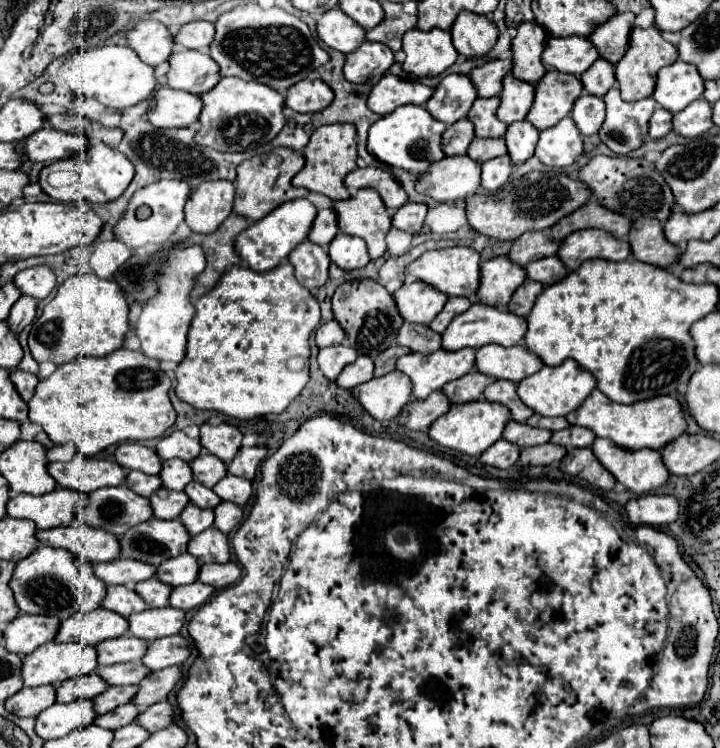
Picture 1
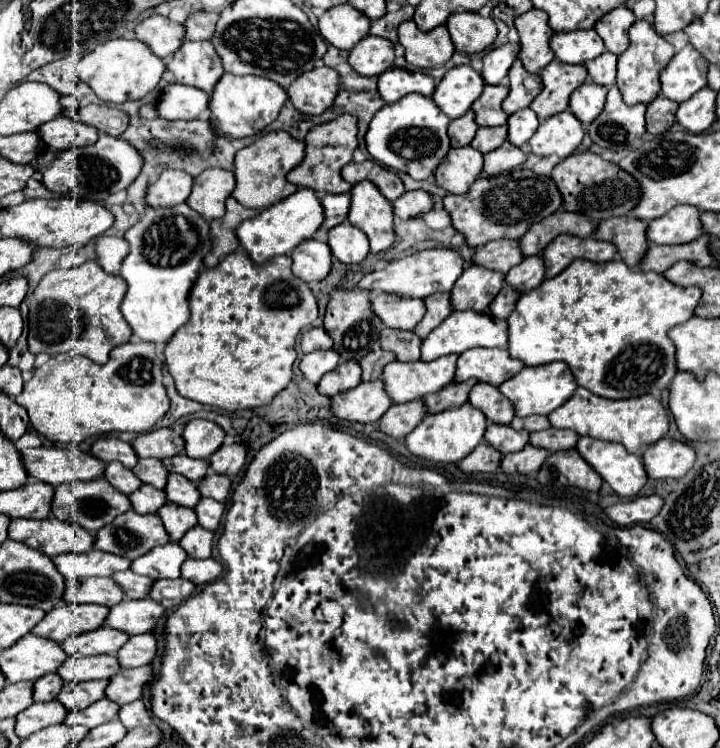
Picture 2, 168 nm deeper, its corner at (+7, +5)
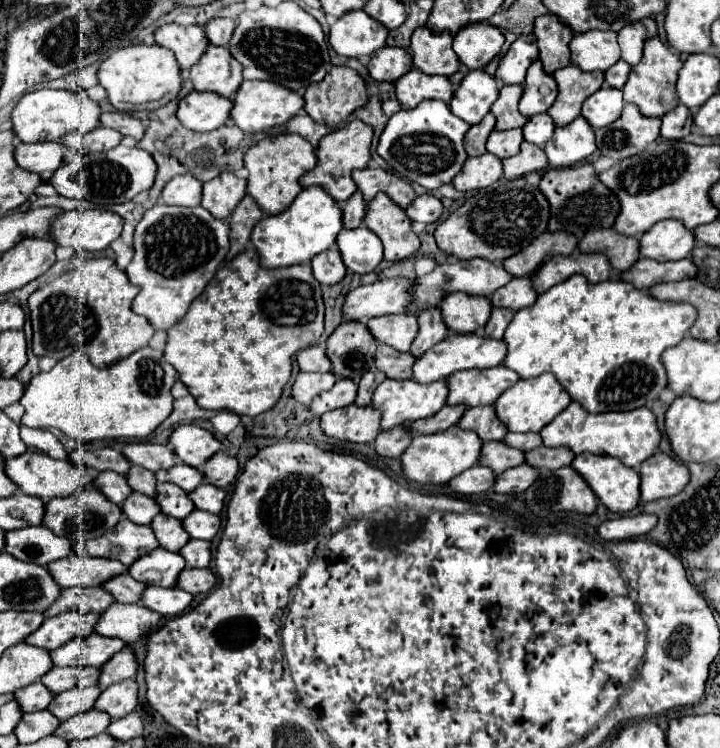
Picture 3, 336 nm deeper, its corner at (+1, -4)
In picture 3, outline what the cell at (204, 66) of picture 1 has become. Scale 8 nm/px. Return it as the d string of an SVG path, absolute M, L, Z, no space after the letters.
M209 45L199 63L191 67L189 79L197 91L217 91L223 97L231 97L243 81L241 71L243 67L235 61L235 57L231 57L227 47Z

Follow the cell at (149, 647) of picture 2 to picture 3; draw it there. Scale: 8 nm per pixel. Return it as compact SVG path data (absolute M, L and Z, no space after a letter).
M125 647L117 655L113 655L101 669L103 669L103 673L99 675L99 687L107 689L113 683L133 677L137 673L137 661L135 661L133 651L129 647Z

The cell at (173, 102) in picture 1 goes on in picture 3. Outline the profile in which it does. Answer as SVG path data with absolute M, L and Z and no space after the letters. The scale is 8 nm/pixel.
M191 91L179 101L177 119L189 131L213 131L229 119L233 101L211 91Z

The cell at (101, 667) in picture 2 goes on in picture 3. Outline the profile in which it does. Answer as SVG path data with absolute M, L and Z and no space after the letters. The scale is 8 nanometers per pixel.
M53 667L41 677L41 683L51 693L61 693L77 685L93 687L97 685L97 679L99 679L97 667Z

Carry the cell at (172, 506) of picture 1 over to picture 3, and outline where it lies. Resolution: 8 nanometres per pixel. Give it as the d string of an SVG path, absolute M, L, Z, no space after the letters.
M131 493L131 495L123 501L121 509L123 509L123 515L125 515L129 521L137 523L137 525L151 525L153 517L161 511L159 505L153 501L153 497L145 497L145 495L141 495L141 493Z

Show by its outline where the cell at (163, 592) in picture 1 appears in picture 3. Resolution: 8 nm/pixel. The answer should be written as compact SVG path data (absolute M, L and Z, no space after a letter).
M129 573L113 577L111 581L105 581L103 587L119 603L141 603L141 591L145 589L145 585L141 581L135 581Z

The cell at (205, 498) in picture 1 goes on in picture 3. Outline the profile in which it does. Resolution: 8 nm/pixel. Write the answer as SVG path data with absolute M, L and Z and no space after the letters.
M159 483L155 501L159 503L161 513L177 517L177 519L185 519L195 509L195 505L189 501L187 493L173 483Z

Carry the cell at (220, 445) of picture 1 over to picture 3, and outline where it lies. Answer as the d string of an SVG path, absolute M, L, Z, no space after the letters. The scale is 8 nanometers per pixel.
M197 425L175 427L169 435L169 445L173 447L177 459L197 469L201 469L203 463L221 449L221 443L209 431Z

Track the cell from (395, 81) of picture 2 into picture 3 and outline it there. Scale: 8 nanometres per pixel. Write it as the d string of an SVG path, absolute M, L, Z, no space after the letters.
M411 69L407 75L403 75L397 83L397 99L403 109L417 107L423 99L441 99L451 101L453 97L453 85L449 77L441 75L425 75L419 69Z

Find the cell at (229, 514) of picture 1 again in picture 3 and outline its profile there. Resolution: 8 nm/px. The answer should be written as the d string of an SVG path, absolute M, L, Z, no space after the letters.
M197 509L191 515L187 515L187 519L183 519L181 523L191 539L207 539L207 541L211 541L221 527L221 519L217 515Z

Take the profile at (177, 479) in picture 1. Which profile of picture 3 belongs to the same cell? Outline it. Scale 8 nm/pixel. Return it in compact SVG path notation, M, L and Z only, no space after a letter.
M131 465L131 469L127 471L125 479L127 479L127 485L129 485L133 491L143 493L143 495L149 495L149 497L155 495L157 479L155 479L155 475L153 475L149 469L143 469L143 467L139 467L139 465Z

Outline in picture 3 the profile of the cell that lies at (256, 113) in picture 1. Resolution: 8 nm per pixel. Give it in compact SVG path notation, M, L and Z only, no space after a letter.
M243 81L233 103L231 119L235 125L247 133L259 133L289 121L303 107L303 97L283 85L275 85L273 81Z

